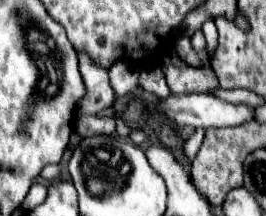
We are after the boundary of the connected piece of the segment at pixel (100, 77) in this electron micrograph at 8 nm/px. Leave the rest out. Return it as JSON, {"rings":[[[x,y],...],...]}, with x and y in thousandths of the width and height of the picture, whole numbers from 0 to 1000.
{"rings":[[[301,250],[301,343],[316,361],[323,435],[301,463],[293,528],[301,537],[353,537],[376,528],[398,500],[421,500],[429,481],[429,426],[406,389],[406,324],[368,315],[331,259]]]}

